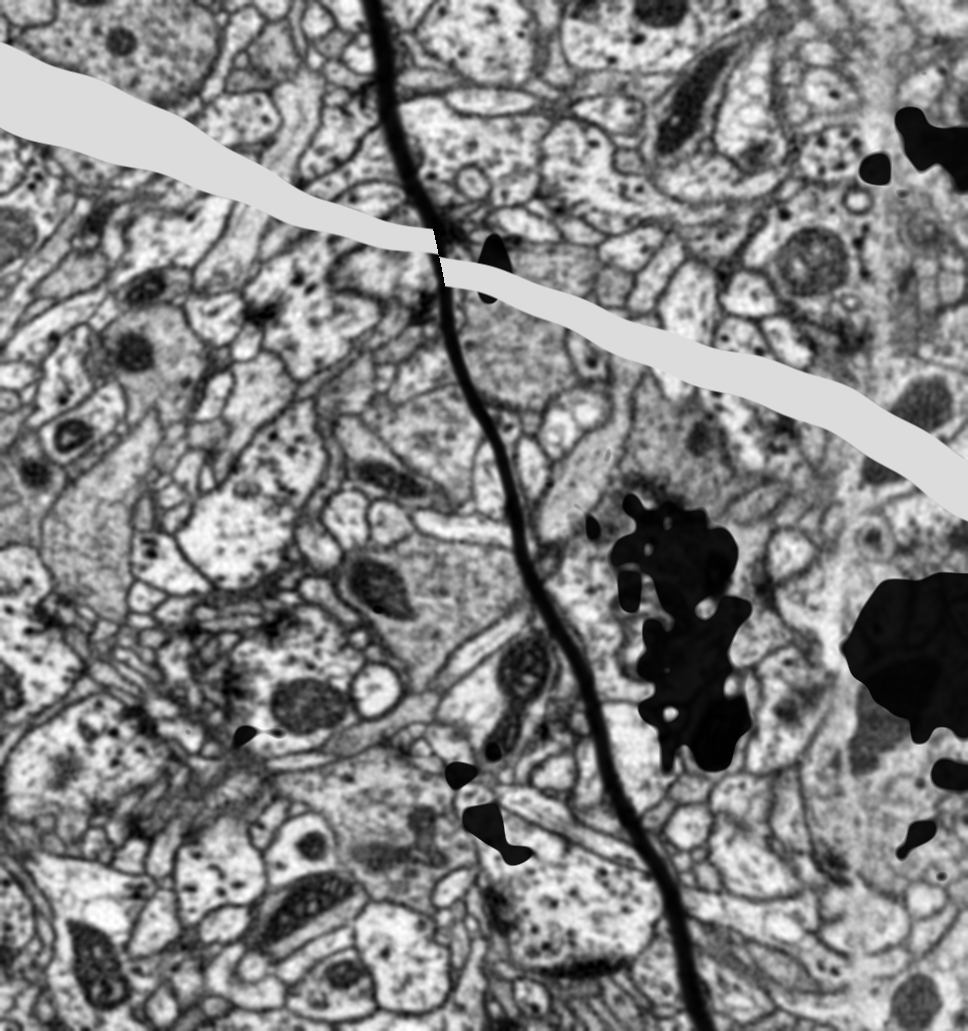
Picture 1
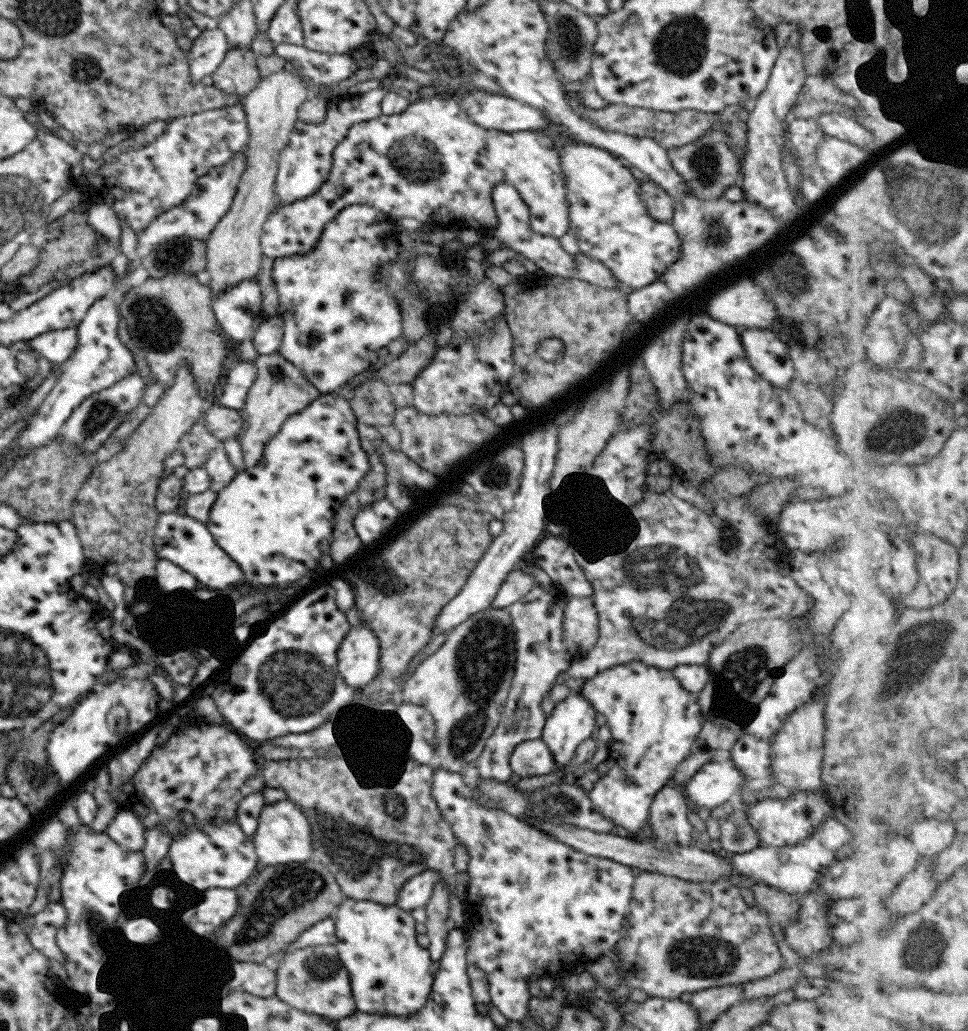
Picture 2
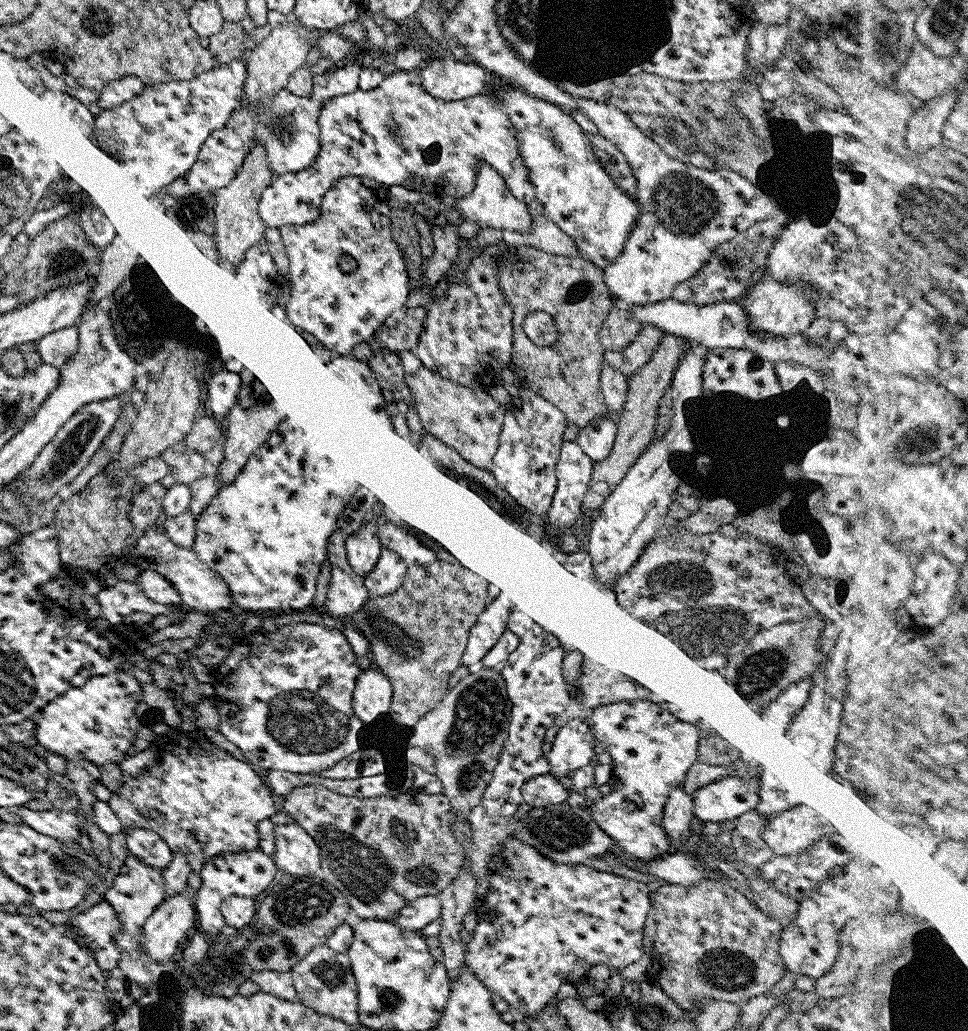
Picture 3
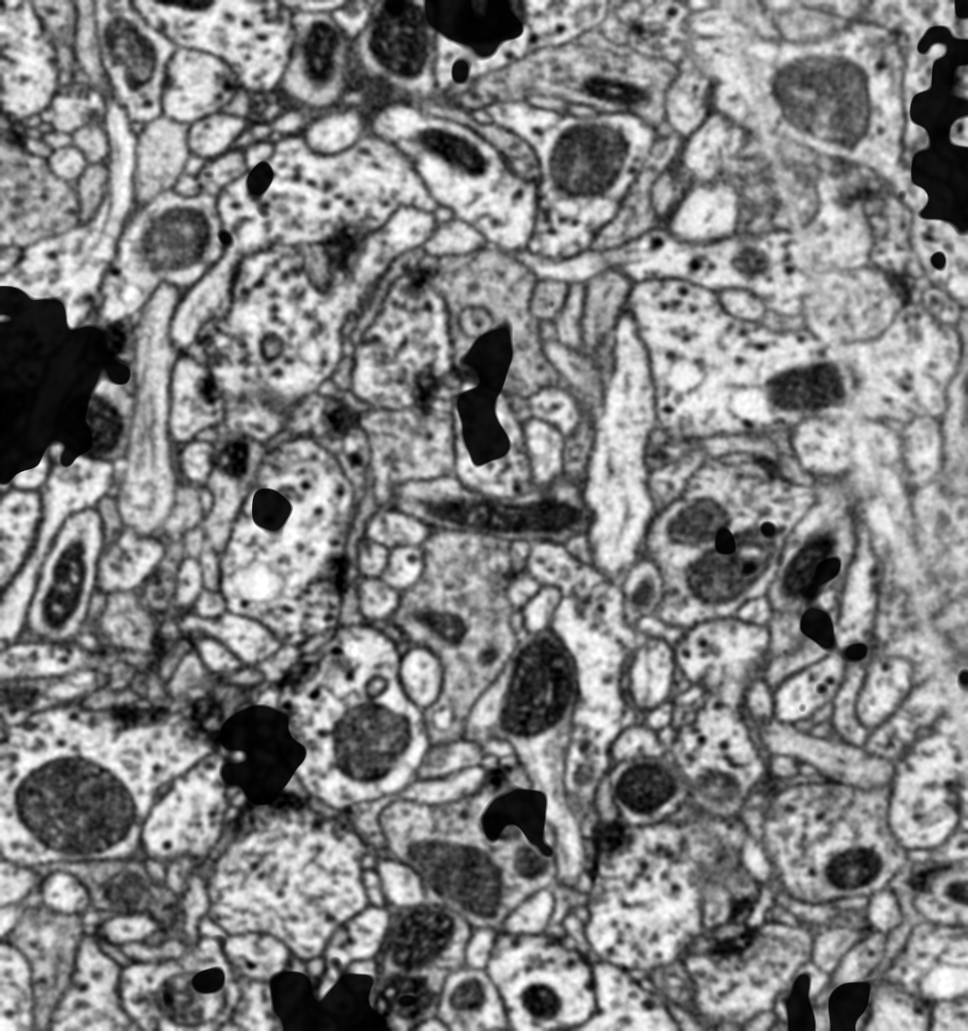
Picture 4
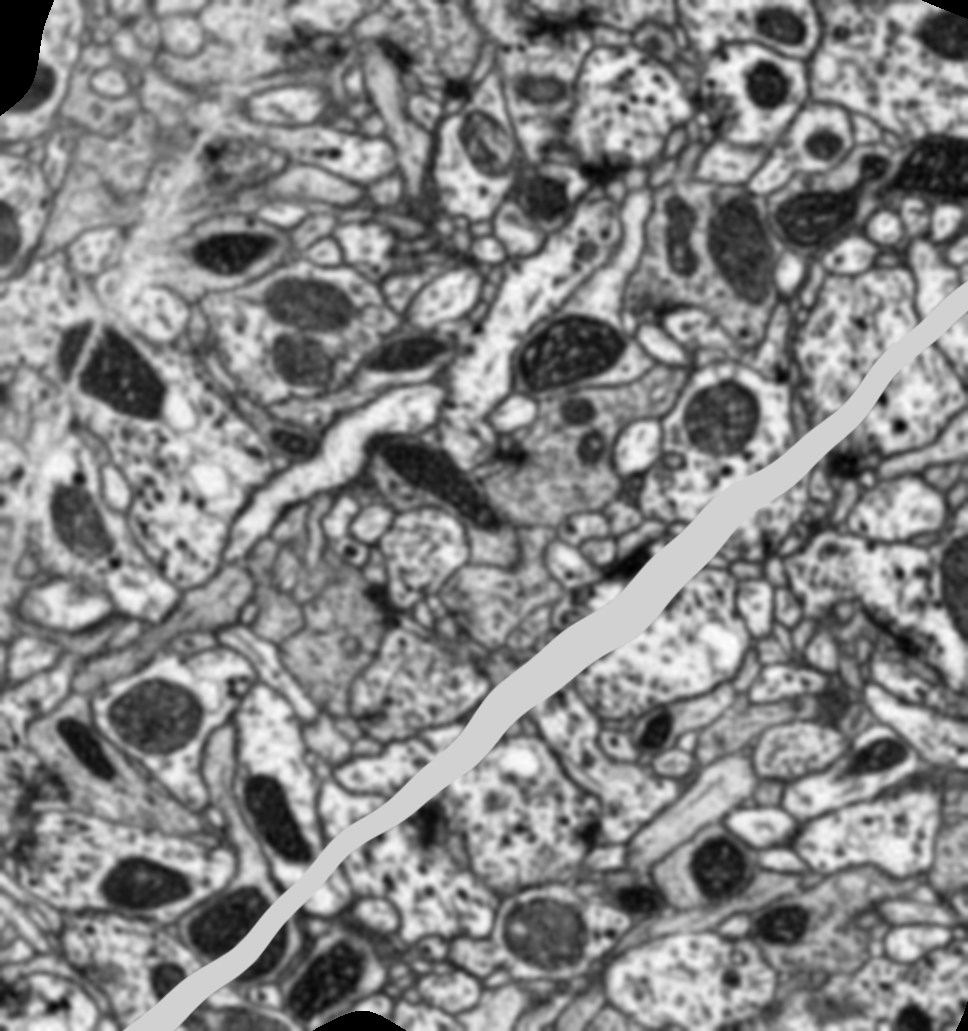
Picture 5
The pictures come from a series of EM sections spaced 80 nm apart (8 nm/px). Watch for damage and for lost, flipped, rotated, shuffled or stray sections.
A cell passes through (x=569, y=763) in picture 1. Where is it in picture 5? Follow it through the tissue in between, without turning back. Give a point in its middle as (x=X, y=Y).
(x=516, y=229)

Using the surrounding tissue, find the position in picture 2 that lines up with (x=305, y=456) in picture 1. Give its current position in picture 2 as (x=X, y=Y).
(x=334, y=457)

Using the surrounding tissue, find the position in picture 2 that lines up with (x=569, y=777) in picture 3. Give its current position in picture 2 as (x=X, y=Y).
(x=568, y=749)

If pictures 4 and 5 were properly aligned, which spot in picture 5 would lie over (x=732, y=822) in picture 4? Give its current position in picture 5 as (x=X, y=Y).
(x=500, y=107)

